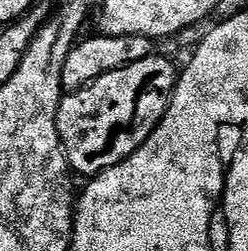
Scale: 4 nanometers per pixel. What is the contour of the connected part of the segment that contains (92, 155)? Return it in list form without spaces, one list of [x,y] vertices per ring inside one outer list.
[[[151,53],[147,59],[101,75],[81,91],[63,94],[62,104],[58,106],[58,139],[62,143],[62,152],[70,163],[71,172],[79,176],[97,177],[109,167],[119,167],[124,160],[131,159],[150,140],[151,133],[157,129],[170,107],[170,97],[180,74],[179,68],[174,68],[172,60],[158,54]]]

